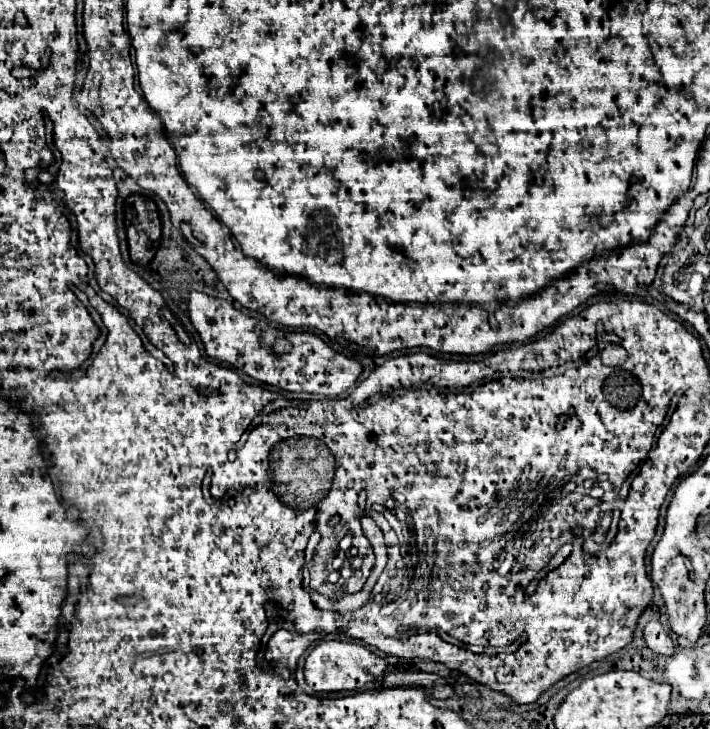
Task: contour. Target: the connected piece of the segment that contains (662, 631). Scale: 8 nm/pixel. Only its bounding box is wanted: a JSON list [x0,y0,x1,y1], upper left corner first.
[644,620,674,656]

